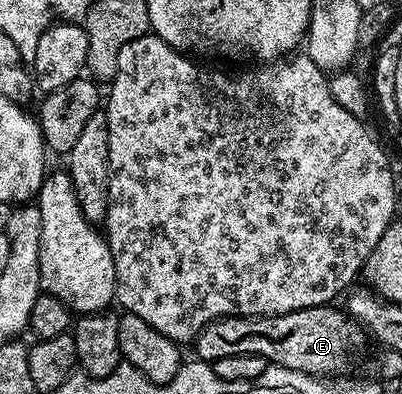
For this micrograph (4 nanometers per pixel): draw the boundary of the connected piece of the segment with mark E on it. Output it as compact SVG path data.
M324 305L322 307L310 307L309 309L301 309L300 311L290 311L284 315L260 315L258 317L254 315L224 315L221 319L214 319L209 321L203 326L199 331L199 336L193 340L193 348L200 360L206 361L210 364L215 364L218 359L225 357L226 355L260 355L265 357L268 364L274 365L276 367L284 367L285 369L293 369L294 371L303 371L307 375L313 375L316 377L335 377L339 370L347 363L347 354L350 353L354 347L359 347L365 340L365 332L362 327L359 326L356 320L350 318L346 310L340 309L339 311L335 308L335 305Z

